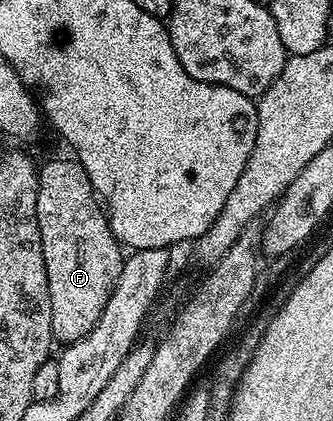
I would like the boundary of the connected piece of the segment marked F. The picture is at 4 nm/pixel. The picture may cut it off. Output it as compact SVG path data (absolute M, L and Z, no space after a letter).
M70 159L71 160L51 160L48 164L40 163L37 168L39 173L39 181L37 182L37 226L39 227L39 233L41 234L41 250L45 254L45 274L49 278L51 334L56 341L63 340L62 343L64 345L71 344L74 340L79 340L85 334L89 334L89 330L93 330L99 324L101 310L105 310L105 302L109 302L109 298L113 294L113 286L121 274L123 261L125 259L124 249L111 232L110 219L106 211L101 207L101 201L95 194L95 187L89 182L89 174L85 174L85 170L80 166L78 159Z

